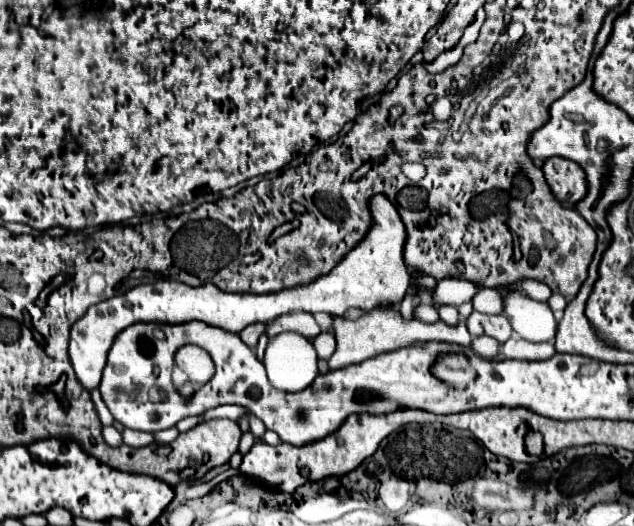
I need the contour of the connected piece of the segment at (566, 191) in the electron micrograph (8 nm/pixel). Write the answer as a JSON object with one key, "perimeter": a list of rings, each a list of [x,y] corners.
{"perimeter":[[[548,158],[542,166],[552,194],[568,208],[574,208],[586,194],[584,170],[566,158]]]}

